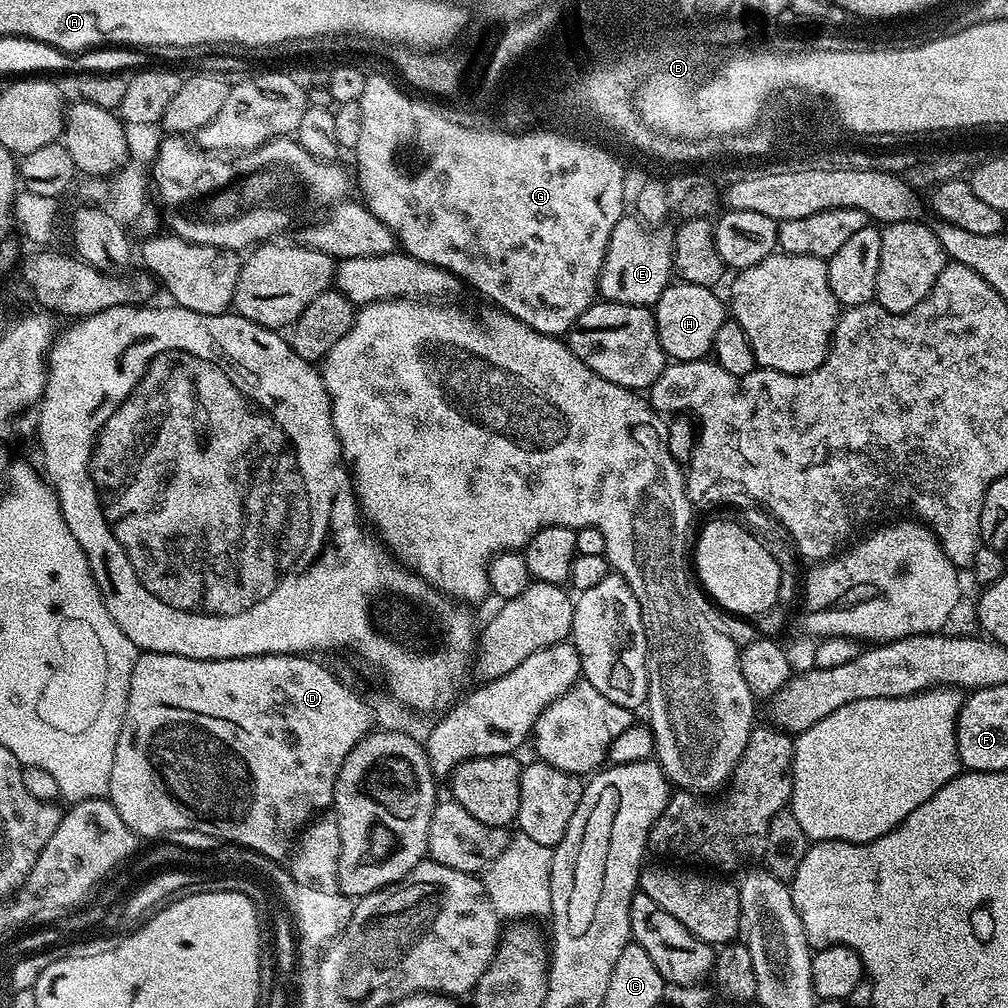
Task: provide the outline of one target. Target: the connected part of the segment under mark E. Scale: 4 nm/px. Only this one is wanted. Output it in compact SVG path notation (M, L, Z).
M625 214L610 234L606 258L600 271L598 296L610 304L643 304L655 306L662 290L666 290L674 276L672 267L672 237L667 227L649 228L635 215Z

